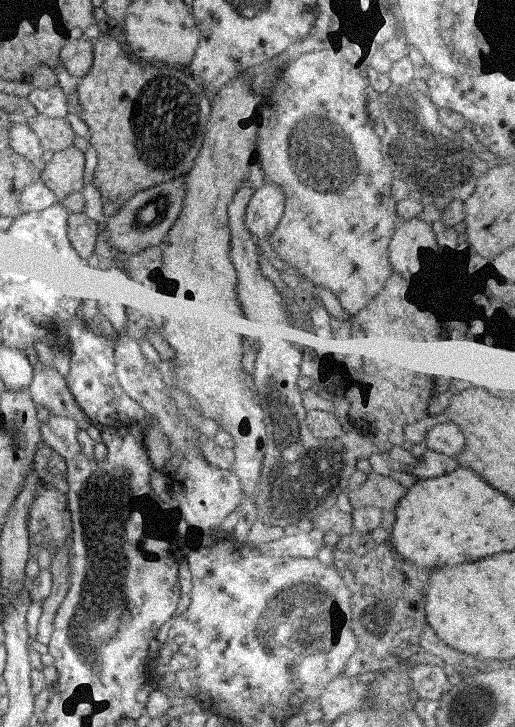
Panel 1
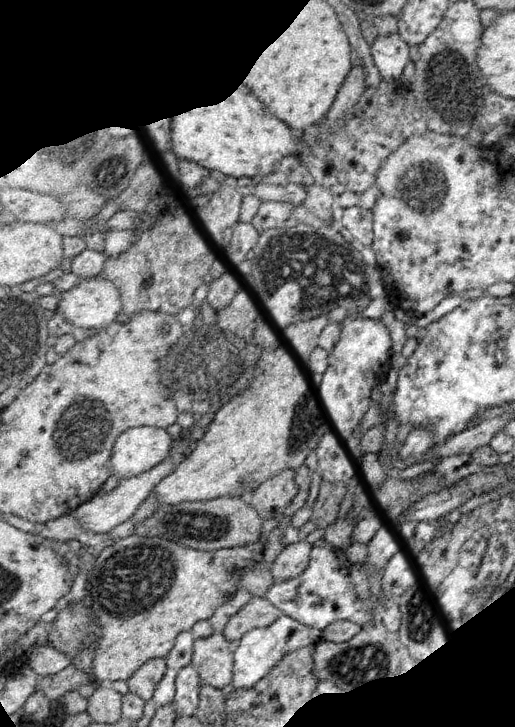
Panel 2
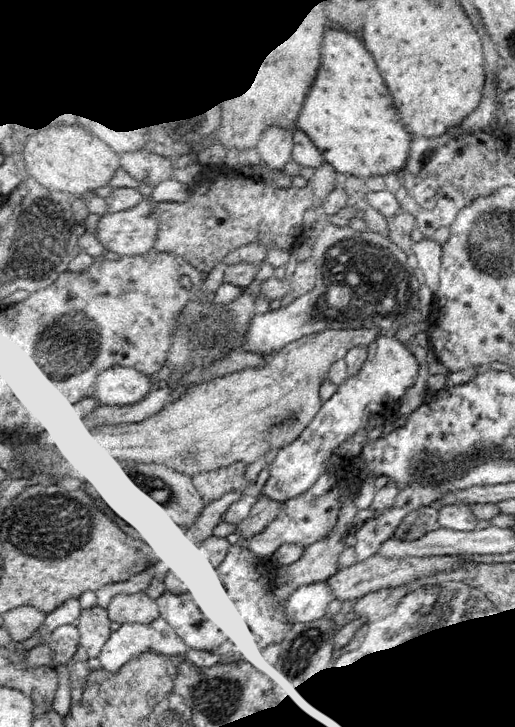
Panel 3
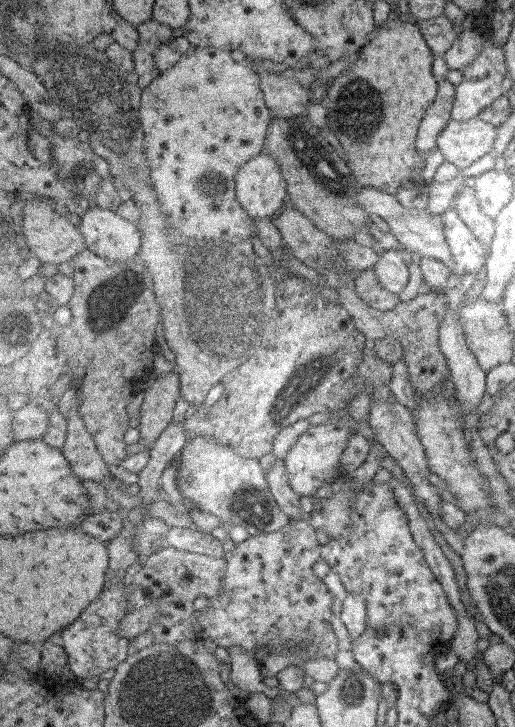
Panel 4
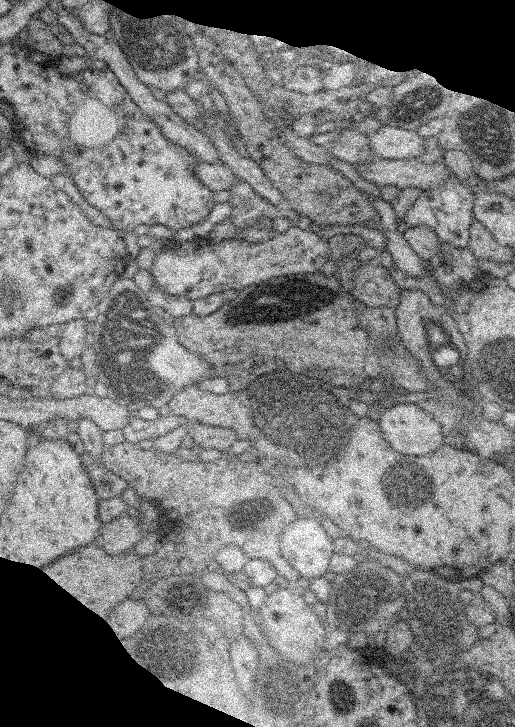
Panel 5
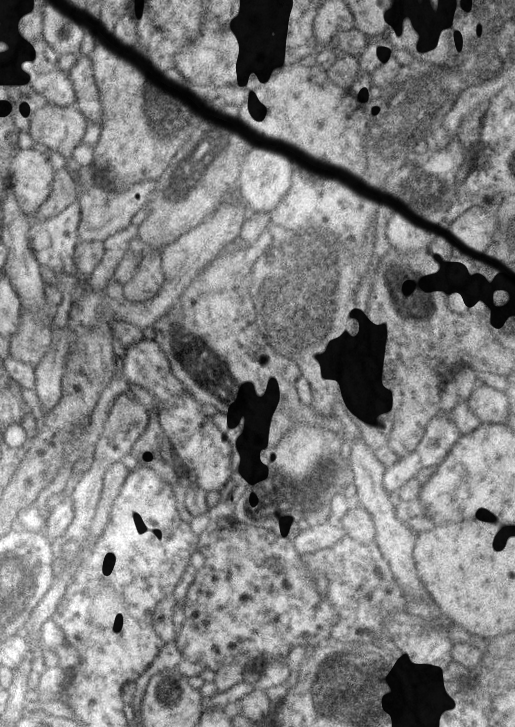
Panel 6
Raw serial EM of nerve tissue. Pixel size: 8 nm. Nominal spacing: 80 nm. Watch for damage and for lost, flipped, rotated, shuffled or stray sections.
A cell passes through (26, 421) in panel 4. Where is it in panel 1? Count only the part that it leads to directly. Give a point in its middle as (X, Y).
(448, 439)

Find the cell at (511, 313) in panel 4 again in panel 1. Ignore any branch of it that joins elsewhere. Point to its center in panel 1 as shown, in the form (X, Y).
(13, 367)

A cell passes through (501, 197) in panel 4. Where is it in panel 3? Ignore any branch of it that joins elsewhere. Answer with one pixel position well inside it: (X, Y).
(160, 636)

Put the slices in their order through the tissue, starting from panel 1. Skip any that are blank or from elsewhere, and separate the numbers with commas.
1, 3, 2, 5, 6, 4

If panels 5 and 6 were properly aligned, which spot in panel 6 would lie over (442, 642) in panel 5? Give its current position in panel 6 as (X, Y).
(429, 94)

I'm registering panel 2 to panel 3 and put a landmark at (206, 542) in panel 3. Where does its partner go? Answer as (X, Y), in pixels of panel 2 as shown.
(281, 555)

